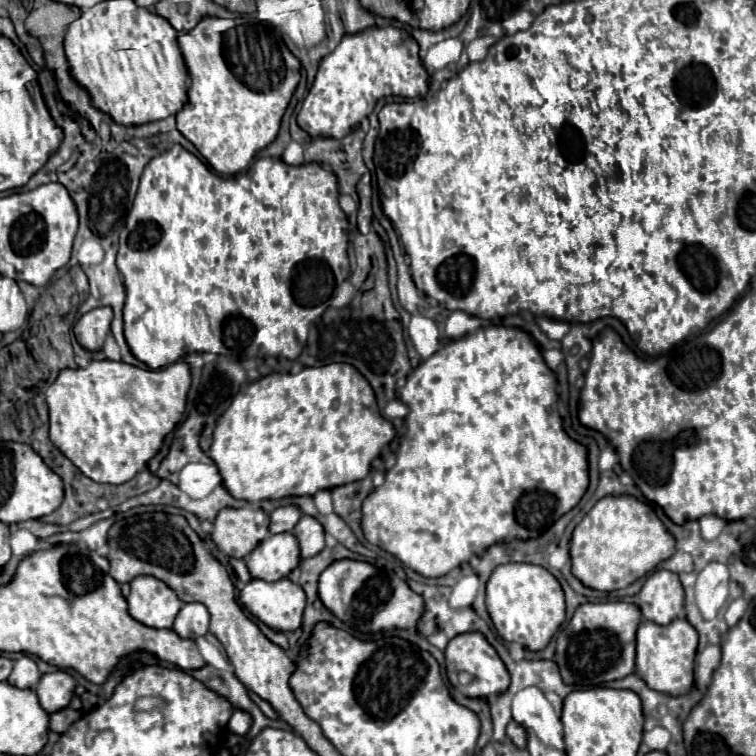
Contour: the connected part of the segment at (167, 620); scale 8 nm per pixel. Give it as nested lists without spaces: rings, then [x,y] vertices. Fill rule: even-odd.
[[[135,577],[127,597],[129,615],[153,629],[171,629],[181,601],[163,581],[155,577]]]

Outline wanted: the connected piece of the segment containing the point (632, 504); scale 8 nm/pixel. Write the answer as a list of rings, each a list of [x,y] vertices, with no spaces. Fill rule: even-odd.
[[[631,495],[603,497],[575,527],[569,551],[573,575],[585,587],[609,593],[629,587],[661,561],[669,559],[675,551],[675,541],[649,505]]]

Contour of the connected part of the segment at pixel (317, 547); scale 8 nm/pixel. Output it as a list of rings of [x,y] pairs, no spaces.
[[[301,515],[299,523],[293,529],[297,541],[299,541],[299,549],[301,549],[301,559],[307,557],[315,557],[319,551],[323,551],[325,547],[325,537],[323,537],[323,527],[317,519],[309,517],[309,515]]]

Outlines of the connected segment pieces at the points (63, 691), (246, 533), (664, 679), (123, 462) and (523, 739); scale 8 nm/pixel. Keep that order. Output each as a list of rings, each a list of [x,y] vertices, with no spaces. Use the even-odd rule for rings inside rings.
[[[53,671],[41,675],[35,689],[41,707],[51,715],[53,711],[61,711],[61,707],[69,707],[75,693],[75,679],[65,671]]]
[[[241,507],[241,509],[221,509],[213,521],[211,539],[217,549],[233,559],[247,557],[257,543],[267,539],[269,533],[269,515],[259,507]]]
[[[675,619],[669,625],[657,625],[643,621],[637,629],[637,659],[635,673],[647,683],[647,687],[679,697],[687,695],[693,687],[693,665],[697,653],[697,631],[687,619]]]
[[[91,361],[87,369],[63,369],[47,389],[51,443],[89,479],[121,485],[133,479],[161,451],[163,439],[175,429],[185,413],[191,375],[187,363],[173,363],[159,371],[139,369],[123,361]]]
[[[511,721],[511,723],[507,725],[507,737],[509,737],[519,749],[525,749],[525,747],[527,747],[527,733],[525,733],[525,729],[523,729],[519,723]]]

